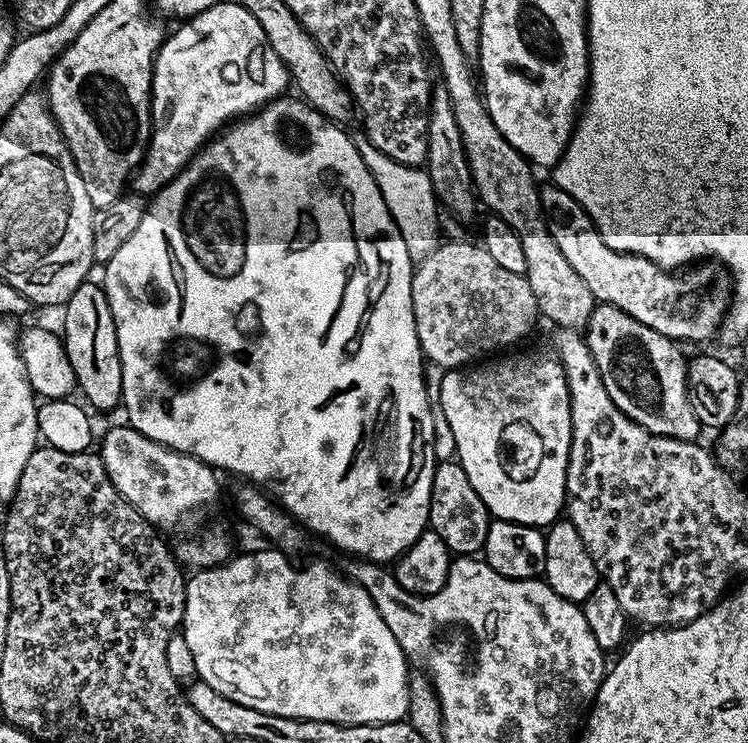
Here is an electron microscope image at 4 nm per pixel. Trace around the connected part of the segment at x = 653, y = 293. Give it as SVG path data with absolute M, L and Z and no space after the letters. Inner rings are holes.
M555 186L540 188L540 206L552 231L554 242L566 254L566 262L578 270L578 278L590 286L590 294L601 304L612 304L618 310L638 318L642 326L658 330L671 340L708 340L717 335L720 323L732 305L732 274L723 264L708 258L683 270L669 271L641 256L619 252L600 237L588 211L566 190Z

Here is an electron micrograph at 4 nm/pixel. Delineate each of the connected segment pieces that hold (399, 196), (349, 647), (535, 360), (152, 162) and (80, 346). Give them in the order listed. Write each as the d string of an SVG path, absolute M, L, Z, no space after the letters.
M360 134L355 137L356 148L362 154L374 182L378 182L378 190L402 234L402 242L406 242L406 250L412 255L413 261L419 262L426 258L436 248L436 212L438 201L427 171L423 167L410 164L399 164L382 150L378 150L368 140L367 136Z
M272 546L267 547L261 552L248 552L245 556L233 555L225 564L219 564L216 568L201 568L187 577L182 635L194 654L197 677L214 686L218 694L226 694L226 698L234 702L242 702L242 706L250 706L266 714L278 714L299 720L321 720L335 724L385 724L405 719L408 714L410 665L402 646L398 646L398 638L394 638L394 634L390 634L390 626L382 622L382 614L378 614L370 594L366 594L362 585L357 584L347 575L339 576L328 564L308 564L305 568L295 568L284 557L287 555L283 551Z
M512 354L488 358L463 370L445 371L438 403L442 406L442 414L446 414L450 430L454 430L455 459L462 470L466 470L466 478L470 478L470 486L478 490L478 498L482 498L485 509L497 520L551 526L565 511L566 466L572 441L570 390L566 374L552 354L508 355Z
M217 2L181 24L184 25L161 44L156 65L152 67L153 134L148 155L134 173L134 188L141 194L161 192L172 181L173 175L204 147L209 137L219 133L227 122L247 117L263 109L271 100L285 95L287 88L284 87L290 84L288 69L278 54L274 54L262 26L258 26L258 18L239 2Z
M85 282L70 294L67 304L63 305L64 349L74 366L76 387L79 395L84 395L90 403L102 411L108 412L122 400L122 362L118 350L118 334L114 326L114 314L99 283Z

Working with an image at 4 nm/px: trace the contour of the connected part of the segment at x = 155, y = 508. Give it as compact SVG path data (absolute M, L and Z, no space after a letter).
M130 426L123 427L112 428L105 434L100 448L98 444L98 454L118 494L122 494L130 506L137 508L149 524L160 530L172 528L191 512L219 498L220 484L216 481L217 473L211 464L204 464L184 452L175 452L173 448L146 438L146 434Z

